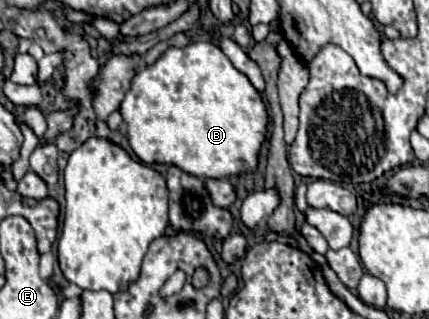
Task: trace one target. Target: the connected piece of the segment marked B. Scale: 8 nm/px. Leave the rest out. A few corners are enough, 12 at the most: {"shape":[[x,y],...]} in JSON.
{"shape":[[211,41],[139,69],[119,113],[143,163],[253,171],[261,95]]}

